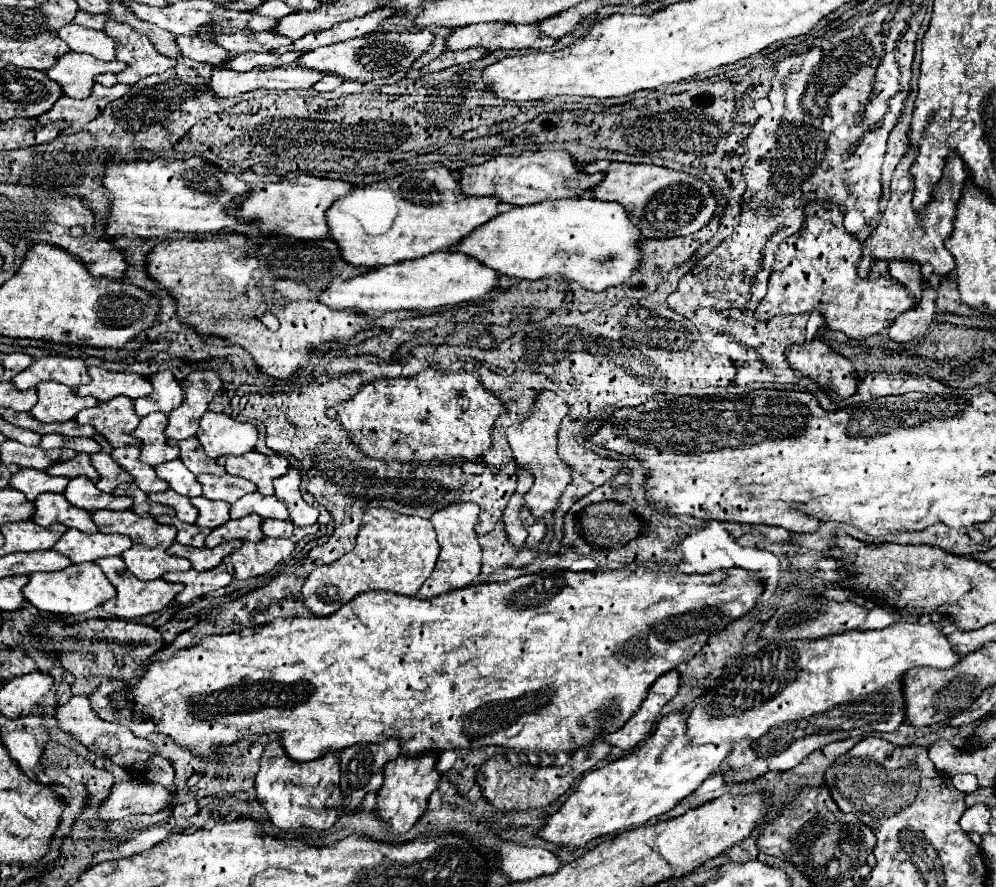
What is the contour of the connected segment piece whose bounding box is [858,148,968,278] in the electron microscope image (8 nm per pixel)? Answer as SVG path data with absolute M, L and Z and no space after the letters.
M908 148L906 156L900 160L900 164L896 166L896 170L892 174L888 206L886 206L878 226L874 228L874 232L864 242L862 258L860 258L860 264L858 264L858 276L860 278L868 278L870 268L876 260L892 260L892 258L916 260L920 264L924 260L928 260L932 264L934 272L940 274L940 276L946 276L948 272L954 270L954 258L944 248L944 240L952 232L952 222L954 222L954 214L956 214L956 200L960 200L964 180L968 176L964 162L960 160L960 156L956 156L956 152L952 152L952 156L948 156L948 164L944 166L944 176L940 178L940 184L936 184L936 188L932 192L932 200L926 204L924 210L916 212L910 204L910 192L912 192L910 164L912 164L915 156L916 150Z

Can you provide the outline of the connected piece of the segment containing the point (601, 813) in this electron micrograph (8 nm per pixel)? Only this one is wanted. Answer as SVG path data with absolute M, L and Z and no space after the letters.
M672 712L658 722L654 734L650 734L640 748L602 768L586 772L562 808L540 828L538 836L558 844L564 852L572 852L594 838L644 826L650 818L672 810L682 798L694 792L720 768L728 752L730 746L690 744L684 712Z

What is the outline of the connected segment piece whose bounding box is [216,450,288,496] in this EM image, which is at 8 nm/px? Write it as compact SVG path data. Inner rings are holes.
M248 452L244 456L222 456L216 460L220 466L226 468L228 474L246 478L256 484L258 492L264 496L274 494L272 480L278 476L284 476L288 472L288 460L278 454L260 454L260 452Z

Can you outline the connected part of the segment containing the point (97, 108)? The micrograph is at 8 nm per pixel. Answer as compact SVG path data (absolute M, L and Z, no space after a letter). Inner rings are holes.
M96 84L92 94L84 100L74 100L68 96L62 96L54 108L46 114L42 114L38 120L42 124L48 124L50 120L66 120L72 126L68 130L64 130L66 134L74 134L78 130L82 130L90 120L94 120L96 116L100 116L100 112L104 112L104 108L112 102L118 100L120 96L124 96L130 90L128 84L116 84L112 88L106 88L102 84Z

